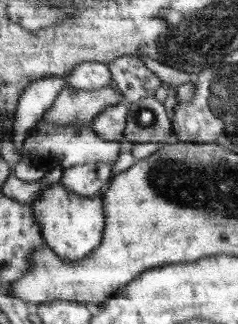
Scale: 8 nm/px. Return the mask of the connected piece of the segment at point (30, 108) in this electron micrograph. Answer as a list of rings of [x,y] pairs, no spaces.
[[[50,77],[50,79],[40,79],[38,83],[32,83],[26,89],[26,95],[20,99],[20,107],[16,111],[16,149],[18,153],[24,149],[24,141],[28,133],[44,119],[44,115],[54,107],[56,99],[60,93],[66,89],[68,81],[60,77]]]

